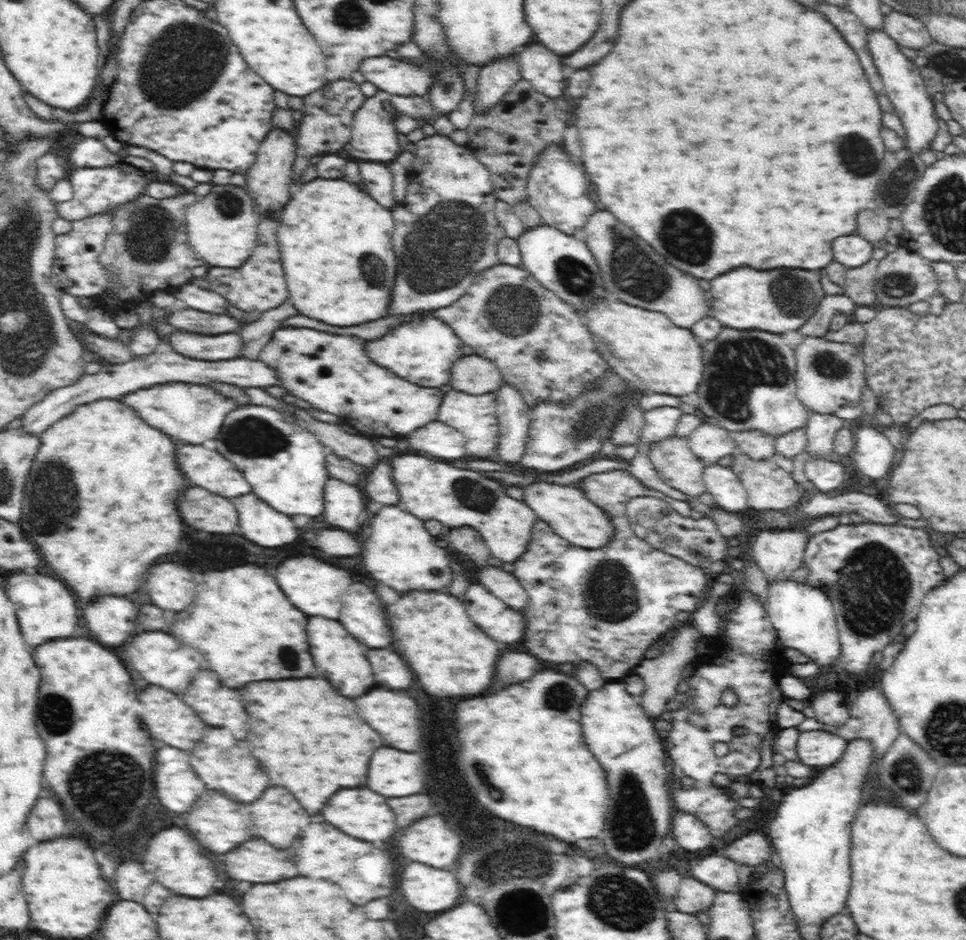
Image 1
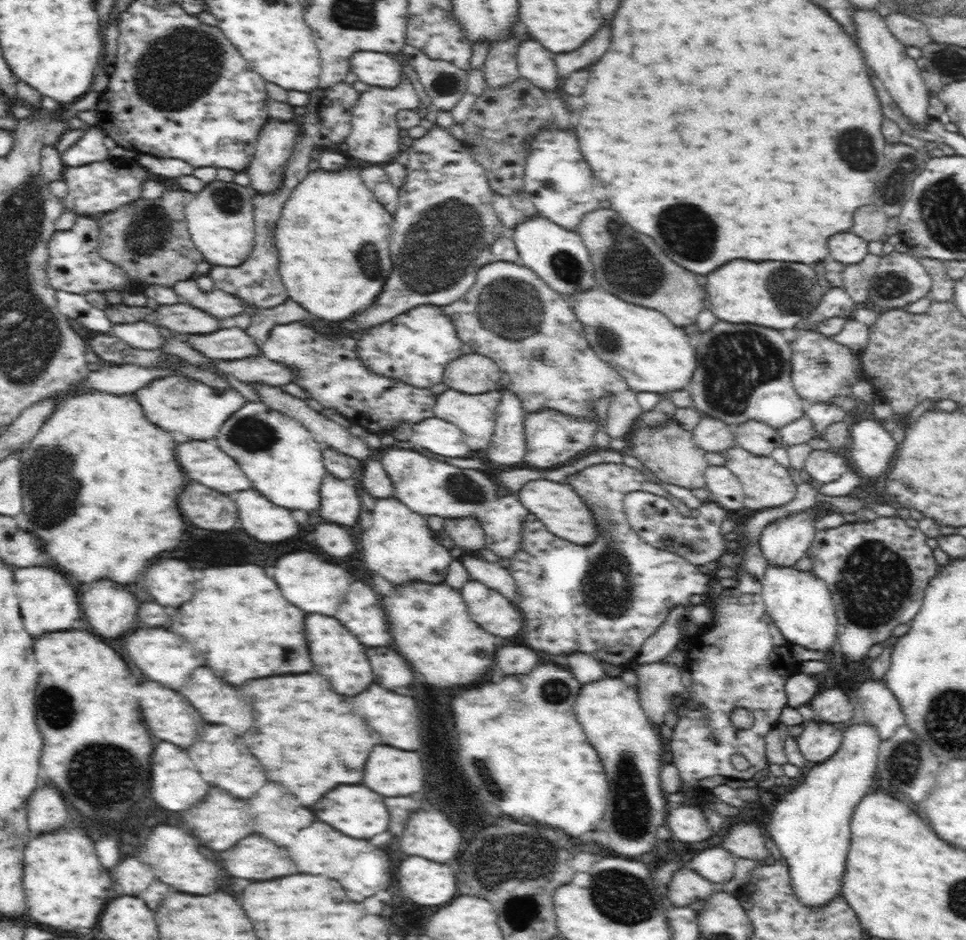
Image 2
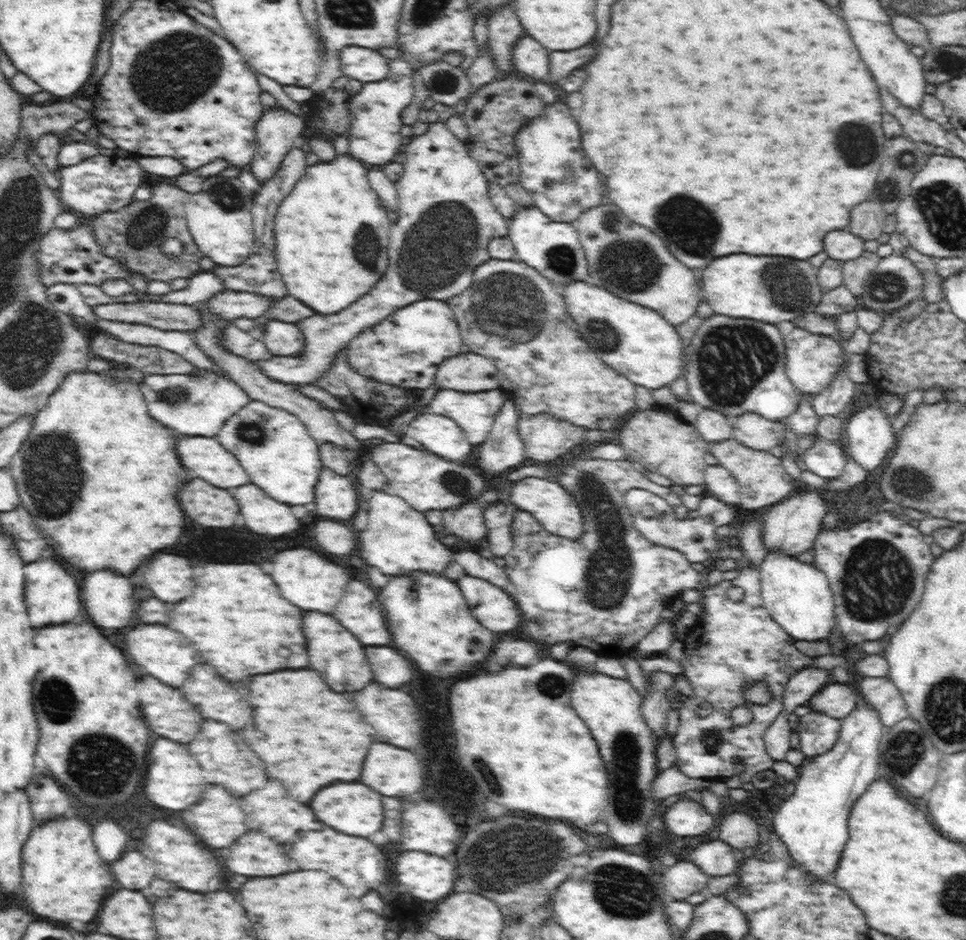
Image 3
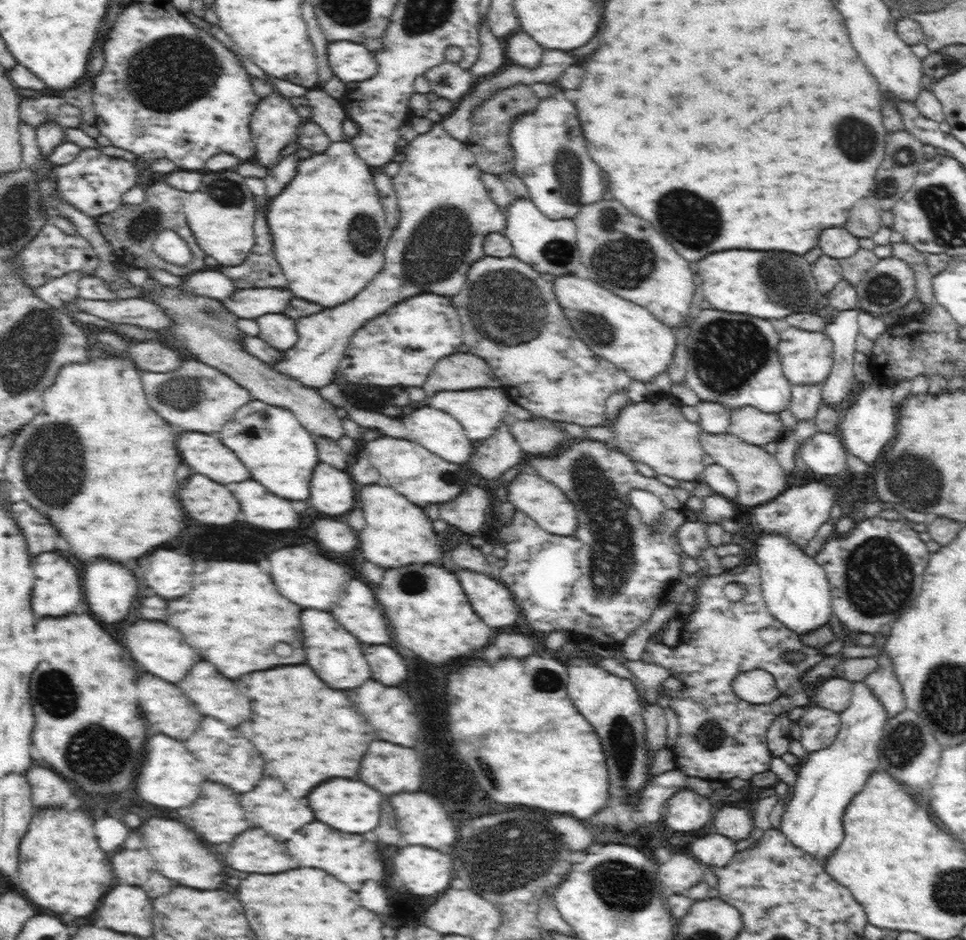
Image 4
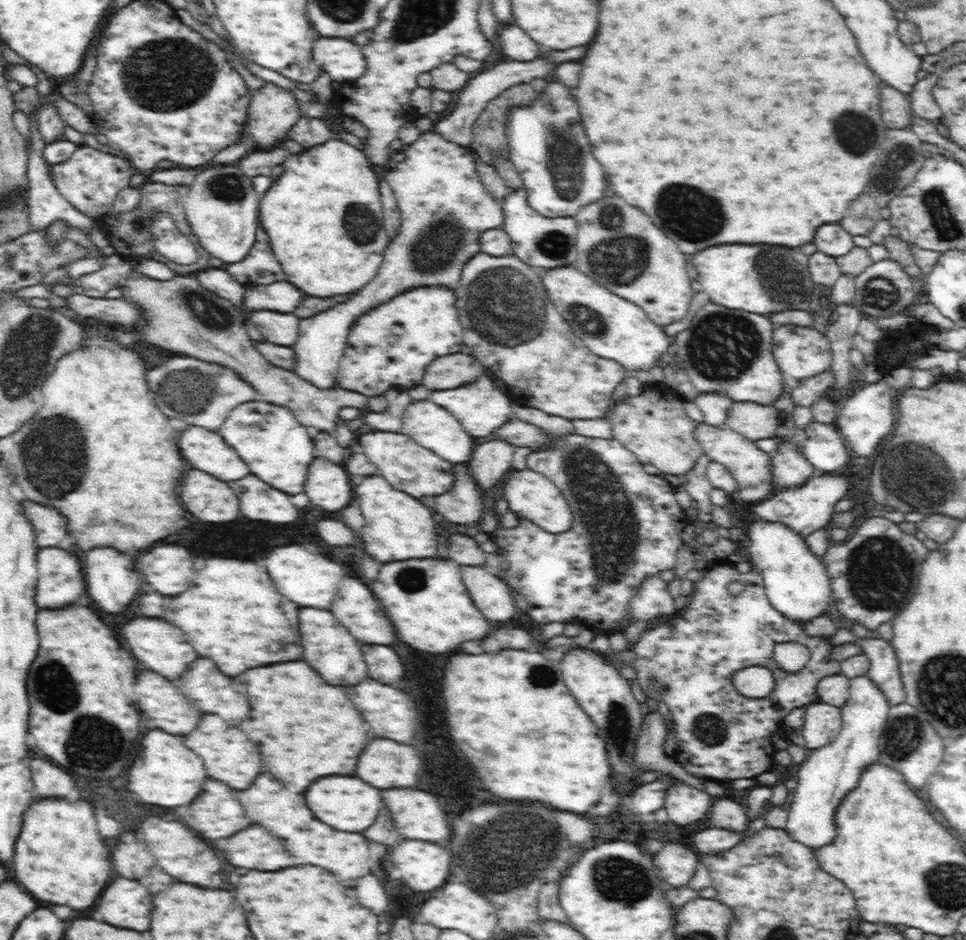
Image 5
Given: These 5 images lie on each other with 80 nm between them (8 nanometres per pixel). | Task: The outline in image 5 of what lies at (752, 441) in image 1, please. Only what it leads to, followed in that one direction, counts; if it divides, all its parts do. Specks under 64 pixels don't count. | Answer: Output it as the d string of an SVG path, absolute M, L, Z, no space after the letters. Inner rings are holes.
M735 403L728 411L725 425L745 439L755 441L762 438L775 439L781 420L782 414L773 405Z

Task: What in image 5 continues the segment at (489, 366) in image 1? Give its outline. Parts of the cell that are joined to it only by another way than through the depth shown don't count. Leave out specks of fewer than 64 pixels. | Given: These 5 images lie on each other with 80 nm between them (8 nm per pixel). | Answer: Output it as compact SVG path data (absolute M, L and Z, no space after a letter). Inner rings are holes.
M458 351L432 360L425 368L422 385L431 392L456 389L476 380L480 374L485 374L483 364Z

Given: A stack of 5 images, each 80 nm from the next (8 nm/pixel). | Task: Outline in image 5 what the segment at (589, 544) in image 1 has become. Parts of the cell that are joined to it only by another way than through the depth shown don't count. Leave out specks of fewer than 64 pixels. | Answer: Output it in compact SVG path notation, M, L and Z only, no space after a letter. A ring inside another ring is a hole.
M528 468L524 470L510 469L503 482L503 498L508 502L509 510L519 519L530 521L545 532L561 534L571 530L572 513L561 490L549 478Z

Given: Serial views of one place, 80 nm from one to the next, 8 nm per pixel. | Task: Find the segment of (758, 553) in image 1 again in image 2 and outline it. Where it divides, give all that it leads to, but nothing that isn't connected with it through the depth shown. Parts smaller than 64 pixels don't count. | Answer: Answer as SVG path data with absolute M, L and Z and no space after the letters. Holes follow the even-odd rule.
M815 505L780 516L762 530L759 545L769 564L794 566L807 554L817 532L818 510Z

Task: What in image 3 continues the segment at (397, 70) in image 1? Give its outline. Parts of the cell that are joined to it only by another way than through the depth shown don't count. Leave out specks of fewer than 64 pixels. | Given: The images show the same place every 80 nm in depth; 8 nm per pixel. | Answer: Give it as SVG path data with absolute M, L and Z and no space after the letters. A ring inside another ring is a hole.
M348 47L339 56L342 61L343 76L362 83L386 79L390 74L388 58L374 49Z

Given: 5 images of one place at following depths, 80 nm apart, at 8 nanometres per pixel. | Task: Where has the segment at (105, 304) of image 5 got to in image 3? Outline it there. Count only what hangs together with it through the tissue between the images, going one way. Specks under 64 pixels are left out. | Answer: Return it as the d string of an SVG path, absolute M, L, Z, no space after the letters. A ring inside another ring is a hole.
M160 300L118 302L90 306L97 318L128 324L143 324L160 330L196 331L203 326L198 309L187 304L170 304Z

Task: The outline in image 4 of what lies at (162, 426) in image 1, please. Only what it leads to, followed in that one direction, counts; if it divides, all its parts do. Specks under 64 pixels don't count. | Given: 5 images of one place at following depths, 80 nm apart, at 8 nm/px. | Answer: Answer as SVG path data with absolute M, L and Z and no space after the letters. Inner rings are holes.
M192 357L182 360L182 364L170 372L143 371L141 382L152 410L172 427L177 437L182 432L218 434L238 408L253 400L249 392L230 376Z

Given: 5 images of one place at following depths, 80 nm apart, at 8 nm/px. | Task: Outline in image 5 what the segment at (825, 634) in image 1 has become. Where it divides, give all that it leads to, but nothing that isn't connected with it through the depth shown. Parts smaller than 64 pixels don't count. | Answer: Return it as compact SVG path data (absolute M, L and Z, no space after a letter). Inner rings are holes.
M759 518L750 524L748 533L753 569L761 572L769 603L784 616L807 624L827 612L832 598L831 580L820 556L808 547L805 538L792 528Z

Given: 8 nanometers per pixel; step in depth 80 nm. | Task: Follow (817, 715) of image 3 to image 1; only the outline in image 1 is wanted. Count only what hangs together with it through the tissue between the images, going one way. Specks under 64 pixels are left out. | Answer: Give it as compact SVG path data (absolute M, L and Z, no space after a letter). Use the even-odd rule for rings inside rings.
M810 730L799 733L797 755L808 767L830 767L843 756L847 740L824 730Z

